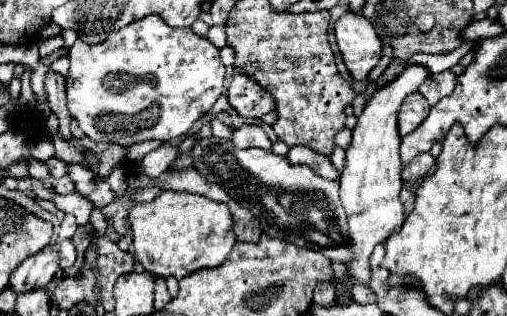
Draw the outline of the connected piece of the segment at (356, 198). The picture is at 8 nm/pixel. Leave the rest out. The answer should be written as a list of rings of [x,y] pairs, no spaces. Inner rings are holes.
[[[421,63],[407,65],[391,83],[379,87],[369,99],[359,115],[359,121],[353,129],[353,141],[347,147],[345,171],[339,179],[341,203],[345,213],[349,213],[349,235],[355,247],[355,259],[347,265],[355,281],[367,285],[369,279],[369,255],[373,247],[387,239],[387,235],[401,227],[403,223],[403,205],[399,201],[399,191],[403,187],[401,179],[401,159],[399,145],[401,135],[397,129],[397,113],[403,99],[409,93],[415,93],[419,85],[429,77],[429,69]]]

